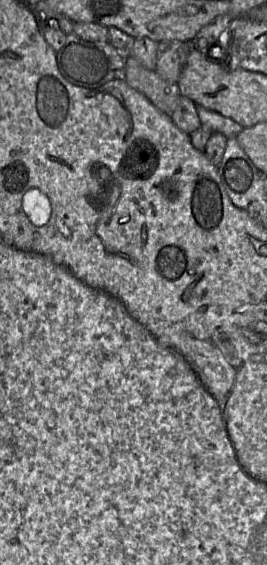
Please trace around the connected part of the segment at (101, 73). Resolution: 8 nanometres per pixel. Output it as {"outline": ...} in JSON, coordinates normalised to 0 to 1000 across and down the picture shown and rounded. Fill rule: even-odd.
{"outline":[[[281,60],[247,64],[236,83],[210,92],[217,122],[266,149],[315,156],[363,156],[393,147],[457,136],[472,113],[468,92],[442,90],[408,74],[345,76]]]}

